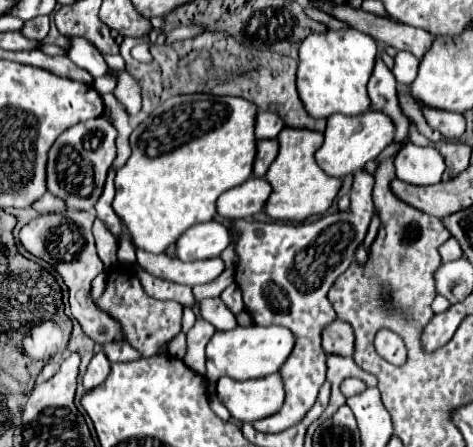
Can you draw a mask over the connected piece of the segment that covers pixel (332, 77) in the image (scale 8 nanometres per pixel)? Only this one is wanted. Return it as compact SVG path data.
M325 30L321 34L309 34L299 48L299 68L297 68L297 90L305 104L305 110L315 118L329 118L331 114L347 114L355 116L369 110L367 82L373 72L377 58L375 40L357 30Z

